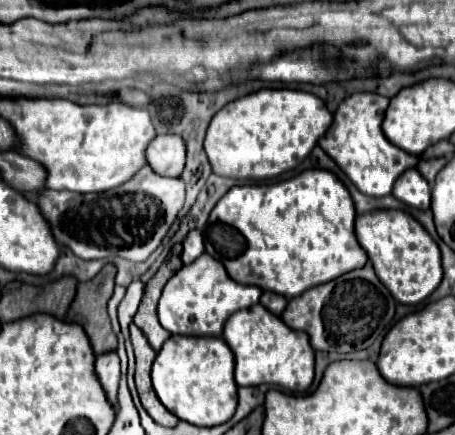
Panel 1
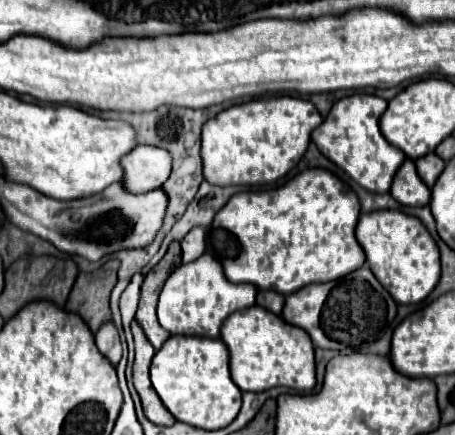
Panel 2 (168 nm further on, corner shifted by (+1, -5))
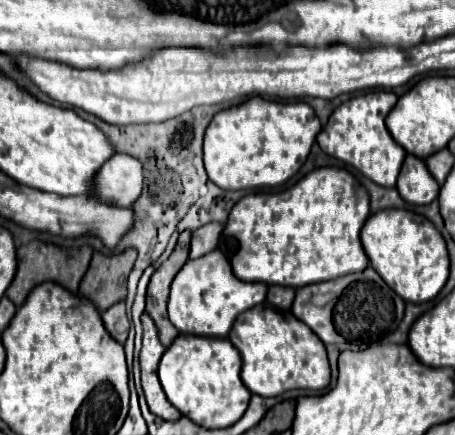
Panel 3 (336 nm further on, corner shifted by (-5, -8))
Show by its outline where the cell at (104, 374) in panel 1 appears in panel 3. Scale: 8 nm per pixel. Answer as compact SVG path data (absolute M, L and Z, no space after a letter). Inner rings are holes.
M122 300L120 304L114 304L112 308L104 310L102 320L104 320L108 332L112 334L112 338L118 340L120 344L124 344L128 338L128 328L130 328L130 322L126 316L126 302Z

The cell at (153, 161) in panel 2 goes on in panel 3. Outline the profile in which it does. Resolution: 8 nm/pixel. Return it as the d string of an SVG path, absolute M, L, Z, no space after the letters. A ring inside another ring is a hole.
M114 154L96 174L96 192L92 192L92 196L100 196L106 204L128 208L140 196L142 180L142 164L134 156Z

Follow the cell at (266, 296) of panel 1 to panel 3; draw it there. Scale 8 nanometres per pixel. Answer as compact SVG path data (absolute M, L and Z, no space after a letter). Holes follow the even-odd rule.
M270 286L268 288L268 302L280 310L290 310L294 300L294 288L282 288L282 286Z

